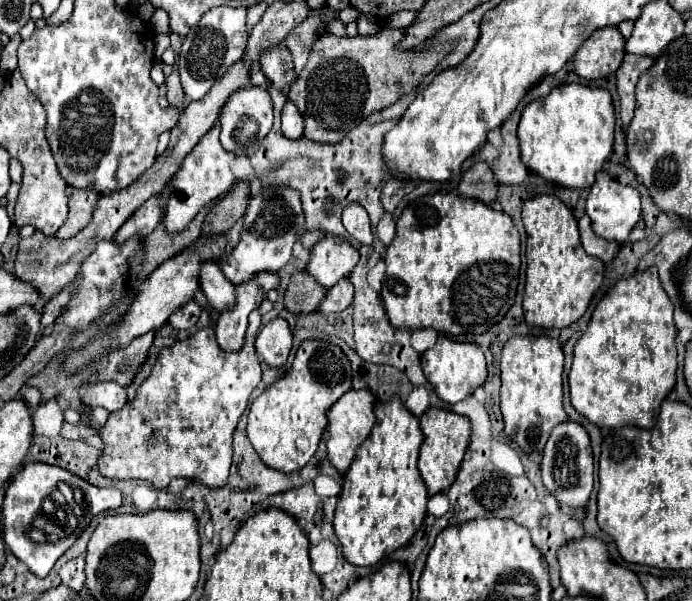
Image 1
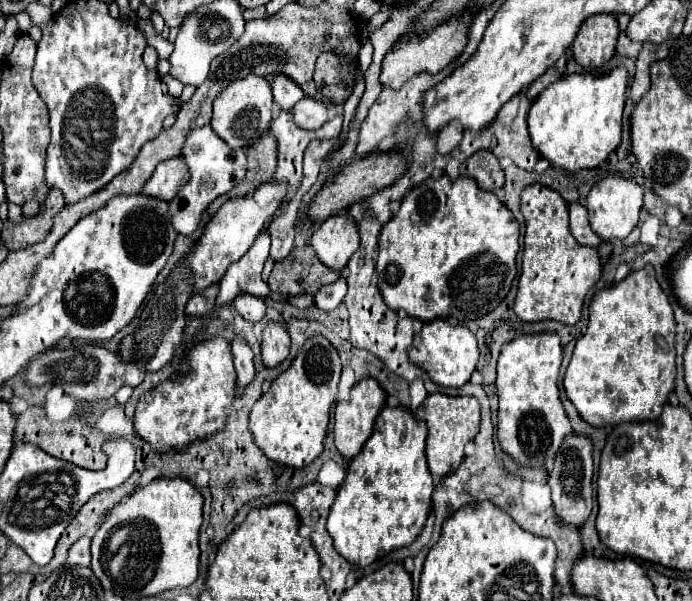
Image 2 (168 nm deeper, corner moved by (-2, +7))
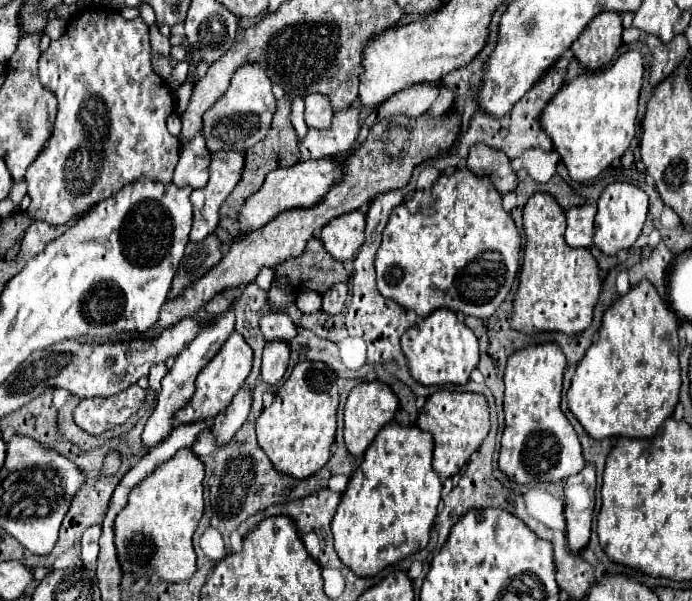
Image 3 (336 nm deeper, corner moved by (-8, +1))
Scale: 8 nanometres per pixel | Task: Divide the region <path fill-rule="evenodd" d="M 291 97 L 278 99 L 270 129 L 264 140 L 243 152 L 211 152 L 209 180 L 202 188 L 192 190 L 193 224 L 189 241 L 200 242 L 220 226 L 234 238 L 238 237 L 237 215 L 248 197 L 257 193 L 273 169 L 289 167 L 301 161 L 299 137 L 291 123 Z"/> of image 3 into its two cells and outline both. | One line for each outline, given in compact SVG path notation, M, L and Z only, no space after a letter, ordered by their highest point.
M286 95L278 99L270 129L268 129L268 133L264 136L264 140L258 141L253 147L250 147L250 149L244 152L245 163L242 178L240 178L239 184L228 195L228 198L224 201L220 209L219 226L223 230L228 231L234 238L238 237L239 234L237 224L238 212L240 212L246 199L262 188L262 184L264 184L268 173L273 171L273 169L289 167L289 165L295 165L295 163L301 161L299 137L291 123L291 111L291 97Z
M236 151L211 152L211 163L209 168L209 180L202 188L192 190L191 203L193 206L193 224L189 233L189 241L200 242L207 235L214 232L219 226L220 209L228 195L232 193L242 178L245 154Z

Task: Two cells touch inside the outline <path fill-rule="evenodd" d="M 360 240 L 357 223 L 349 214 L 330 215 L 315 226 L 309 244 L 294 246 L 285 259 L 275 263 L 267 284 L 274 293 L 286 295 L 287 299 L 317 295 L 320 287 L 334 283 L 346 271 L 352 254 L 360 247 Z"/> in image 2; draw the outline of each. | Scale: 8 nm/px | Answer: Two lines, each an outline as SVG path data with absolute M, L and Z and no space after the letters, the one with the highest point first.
M347 213L330 215L315 226L309 245L329 270L344 273L352 254L360 247L356 221Z
M309 244L294 246L292 252L273 267L267 284L274 293L286 295L287 299L317 295L320 287L334 283L343 274L323 265Z

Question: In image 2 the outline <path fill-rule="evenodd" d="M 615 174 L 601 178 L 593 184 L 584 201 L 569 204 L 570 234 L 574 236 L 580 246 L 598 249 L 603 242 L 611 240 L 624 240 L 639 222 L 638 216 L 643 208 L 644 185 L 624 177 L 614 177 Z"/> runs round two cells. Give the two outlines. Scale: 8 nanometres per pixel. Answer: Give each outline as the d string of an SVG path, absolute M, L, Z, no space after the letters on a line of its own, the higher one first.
M615 174L601 178L596 184L593 184L588 196L584 199L587 206L590 228L603 240L610 242L611 240L624 240L639 222L638 216L643 208L643 190L644 185L639 184L624 177L614 177Z
M584 201L569 204L569 226L570 234L574 236L580 246L588 246L598 249L603 245L603 240L592 231L587 206Z

